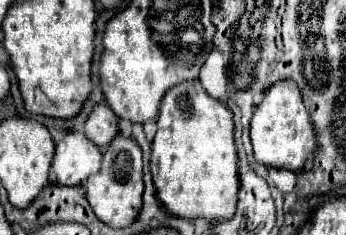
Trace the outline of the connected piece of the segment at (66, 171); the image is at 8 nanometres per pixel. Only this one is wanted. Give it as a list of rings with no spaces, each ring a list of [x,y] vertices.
[[[69,131],[57,145],[53,173],[63,185],[81,185],[101,167],[101,153],[81,131]]]

